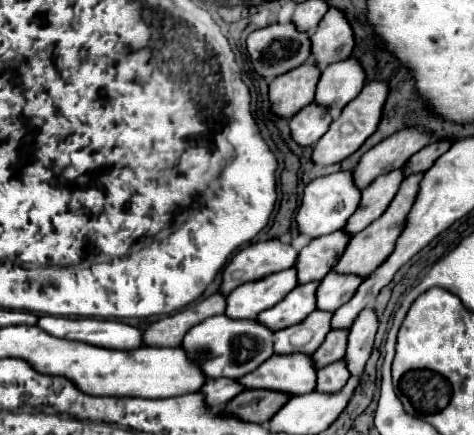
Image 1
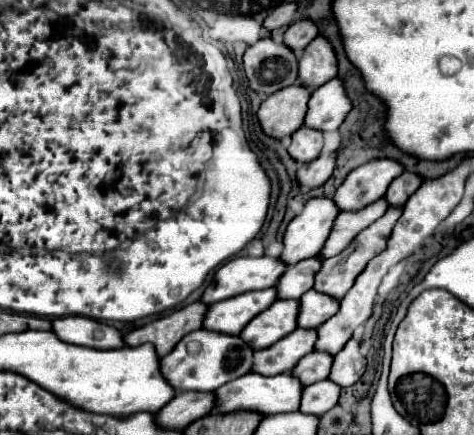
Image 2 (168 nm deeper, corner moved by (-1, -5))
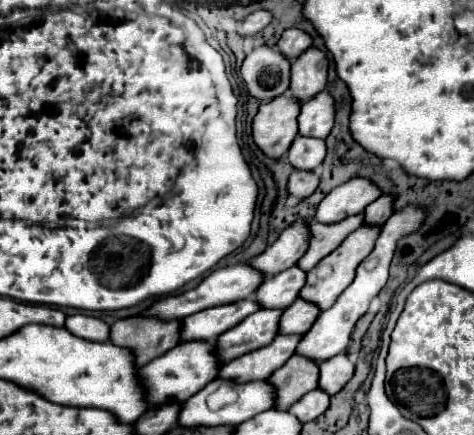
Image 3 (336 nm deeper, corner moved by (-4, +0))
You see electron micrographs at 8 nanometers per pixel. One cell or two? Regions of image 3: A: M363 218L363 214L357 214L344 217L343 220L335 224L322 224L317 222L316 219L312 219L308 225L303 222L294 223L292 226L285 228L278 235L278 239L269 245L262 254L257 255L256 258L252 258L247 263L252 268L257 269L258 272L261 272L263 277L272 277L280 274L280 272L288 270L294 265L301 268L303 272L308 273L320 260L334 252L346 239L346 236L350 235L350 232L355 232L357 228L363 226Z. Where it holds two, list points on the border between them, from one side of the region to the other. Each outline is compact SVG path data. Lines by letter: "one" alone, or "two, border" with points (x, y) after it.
A: two, border (307, 225), (307, 247), (295, 264)

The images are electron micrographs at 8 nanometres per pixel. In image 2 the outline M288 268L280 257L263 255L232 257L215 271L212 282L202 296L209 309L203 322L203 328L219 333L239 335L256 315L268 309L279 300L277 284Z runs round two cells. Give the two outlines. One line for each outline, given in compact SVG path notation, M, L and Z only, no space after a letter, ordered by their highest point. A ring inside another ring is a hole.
M263 255L232 257L215 271L202 300L207 306L247 291L275 287L288 268L280 257Z
M275 286L247 291L230 299L213 303L206 313L203 328L219 331L219 333L239 335L256 315L278 300L277 286Z

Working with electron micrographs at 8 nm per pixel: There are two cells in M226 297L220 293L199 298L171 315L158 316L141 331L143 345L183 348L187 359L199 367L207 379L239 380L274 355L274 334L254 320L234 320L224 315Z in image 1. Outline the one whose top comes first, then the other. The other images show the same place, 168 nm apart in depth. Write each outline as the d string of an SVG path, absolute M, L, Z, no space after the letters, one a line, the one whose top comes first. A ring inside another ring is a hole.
M220 293L199 298L193 304L171 315L158 316L152 324L141 331L143 345L151 347L181 347L183 336L206 318L224 315L226 297Z
M225 315L206 318L183 336L181 348L187 359L199 367L207 379L239 380L274 355L274 334L254 320L234 320Z

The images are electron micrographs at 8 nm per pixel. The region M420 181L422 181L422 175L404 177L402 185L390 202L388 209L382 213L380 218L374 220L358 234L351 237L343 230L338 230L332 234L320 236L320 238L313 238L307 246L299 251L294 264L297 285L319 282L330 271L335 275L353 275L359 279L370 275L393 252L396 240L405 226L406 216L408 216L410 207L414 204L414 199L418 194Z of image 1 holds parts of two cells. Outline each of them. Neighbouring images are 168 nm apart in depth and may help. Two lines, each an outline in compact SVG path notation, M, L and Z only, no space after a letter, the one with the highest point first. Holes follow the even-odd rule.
M422 175L404 177L402 185L392 202L390 202L388 209L382 213L380 218L374 220L372 224L369 224L364 230L358 232L347 241L343 254L339 256L338 262L334 263L331 272L334 272L335 275L353 275L356 278L363 279L390 256L390 253L394 250L396 240L405 226L406 216L410 212L410 207L414 204L420 181L422 181Z
M343 230L313 238L299 251L294 264L297 285L319 282L324 279L334 267L334 263L338 262L350 238L351 236Z

